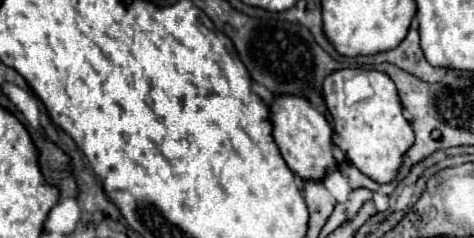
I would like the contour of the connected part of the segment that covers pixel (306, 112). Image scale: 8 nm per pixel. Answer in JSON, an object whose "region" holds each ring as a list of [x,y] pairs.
{"region":[[[278,96],[274,104],[270,104],[270,118],[274,124],[274,140],[294,174],[302,180],[320,182],[326,176],[326,168],[334,168],[338,160],[334,158],[334,130],[330,122],[312,108],[312,104],[298,96]]]}

